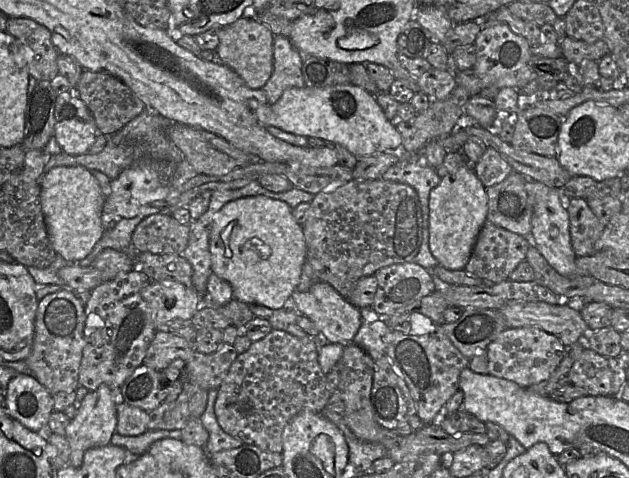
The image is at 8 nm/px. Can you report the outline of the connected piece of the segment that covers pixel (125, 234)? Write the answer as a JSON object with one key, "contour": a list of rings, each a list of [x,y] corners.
{"contour":[[[149,205],[141,208],[134,218],[120,218],[116,220],[113,228],[105,229],[102,238],[96,244],[92,252],[84,259],[73,262],[72,264],[82,267],[91,266],[96,256],[107,248],[126,251],[131,245],[132,235],[137,225],[147,216],[160,213],[161,209],[159,207]]]}

